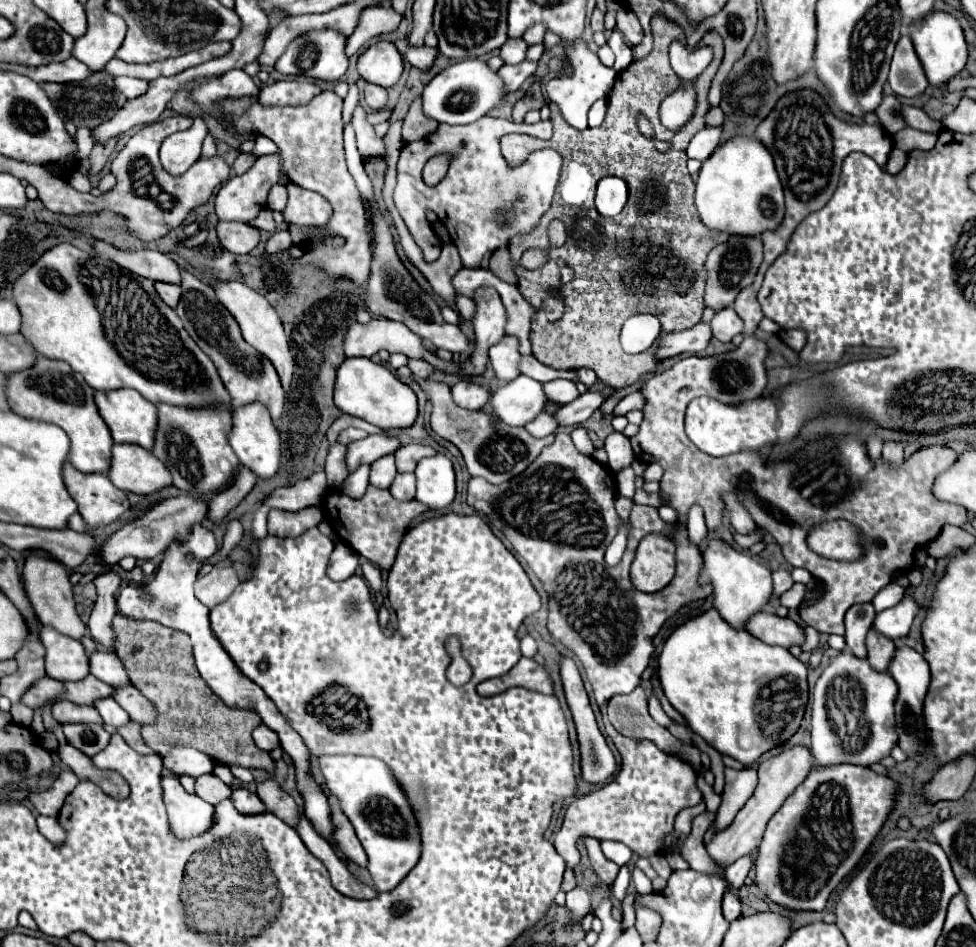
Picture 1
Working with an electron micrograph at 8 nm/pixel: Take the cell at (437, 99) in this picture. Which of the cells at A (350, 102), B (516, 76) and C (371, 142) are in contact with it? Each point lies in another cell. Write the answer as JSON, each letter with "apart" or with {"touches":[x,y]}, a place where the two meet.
{"A":"apart","B":{"touches":[503,81]},"C":"apart"}

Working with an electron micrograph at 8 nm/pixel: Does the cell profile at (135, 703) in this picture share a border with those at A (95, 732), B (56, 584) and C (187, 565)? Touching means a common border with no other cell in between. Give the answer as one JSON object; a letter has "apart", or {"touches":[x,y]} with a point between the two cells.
{"A":"apart","B":"apart","C":"apart"}

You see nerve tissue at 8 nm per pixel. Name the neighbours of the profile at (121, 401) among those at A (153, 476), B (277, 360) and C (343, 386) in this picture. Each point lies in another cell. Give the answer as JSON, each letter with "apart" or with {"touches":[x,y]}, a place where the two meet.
{"A":{"touches":[133,443]},"B":"apart","C":"apart"}

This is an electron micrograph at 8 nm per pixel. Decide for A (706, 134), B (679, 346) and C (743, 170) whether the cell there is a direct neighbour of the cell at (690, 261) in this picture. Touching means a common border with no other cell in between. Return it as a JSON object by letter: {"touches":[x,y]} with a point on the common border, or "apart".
{"A":{"touches":[691,139]},"B":{"touches":[680,330]},"C":{"touches":[699,216]}}

